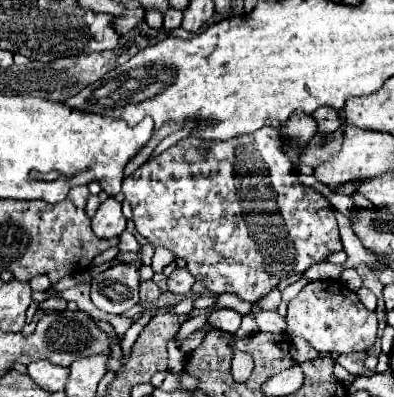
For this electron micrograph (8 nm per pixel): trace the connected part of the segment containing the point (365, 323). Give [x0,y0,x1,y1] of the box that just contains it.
[286,280,378,354]

